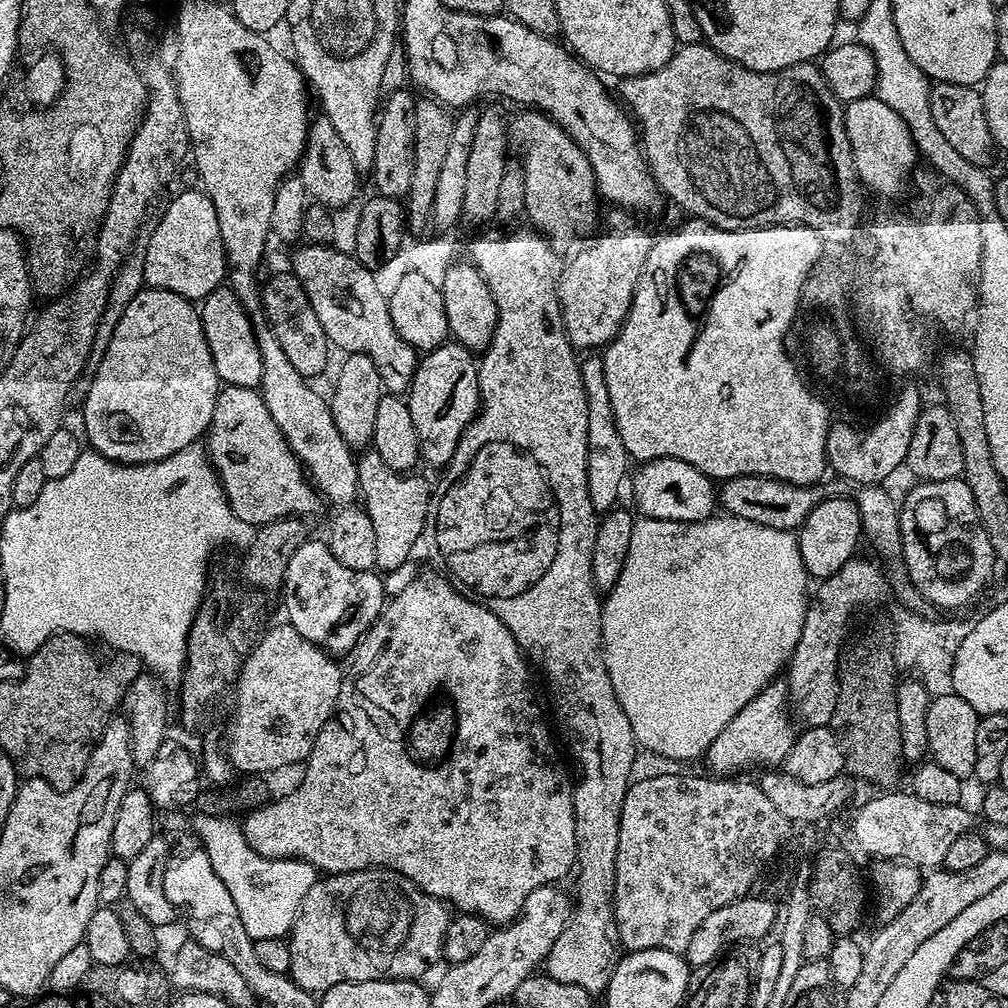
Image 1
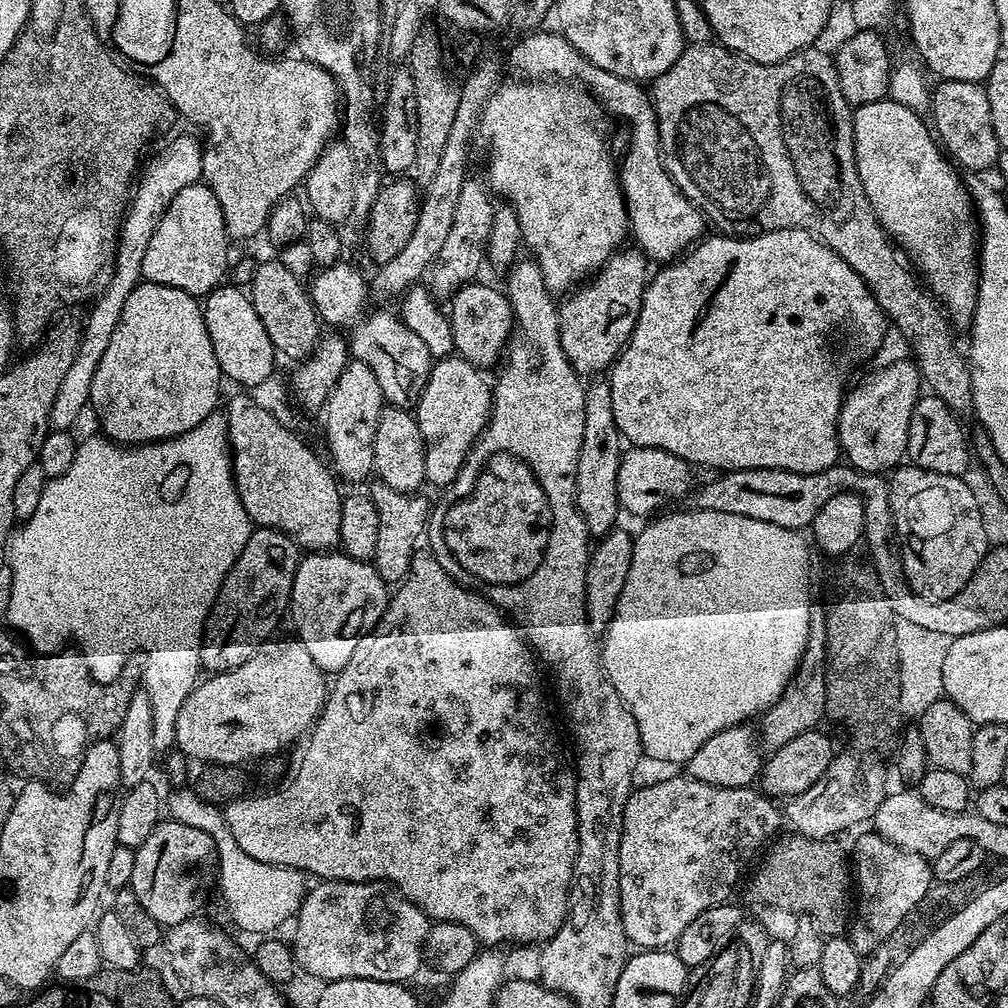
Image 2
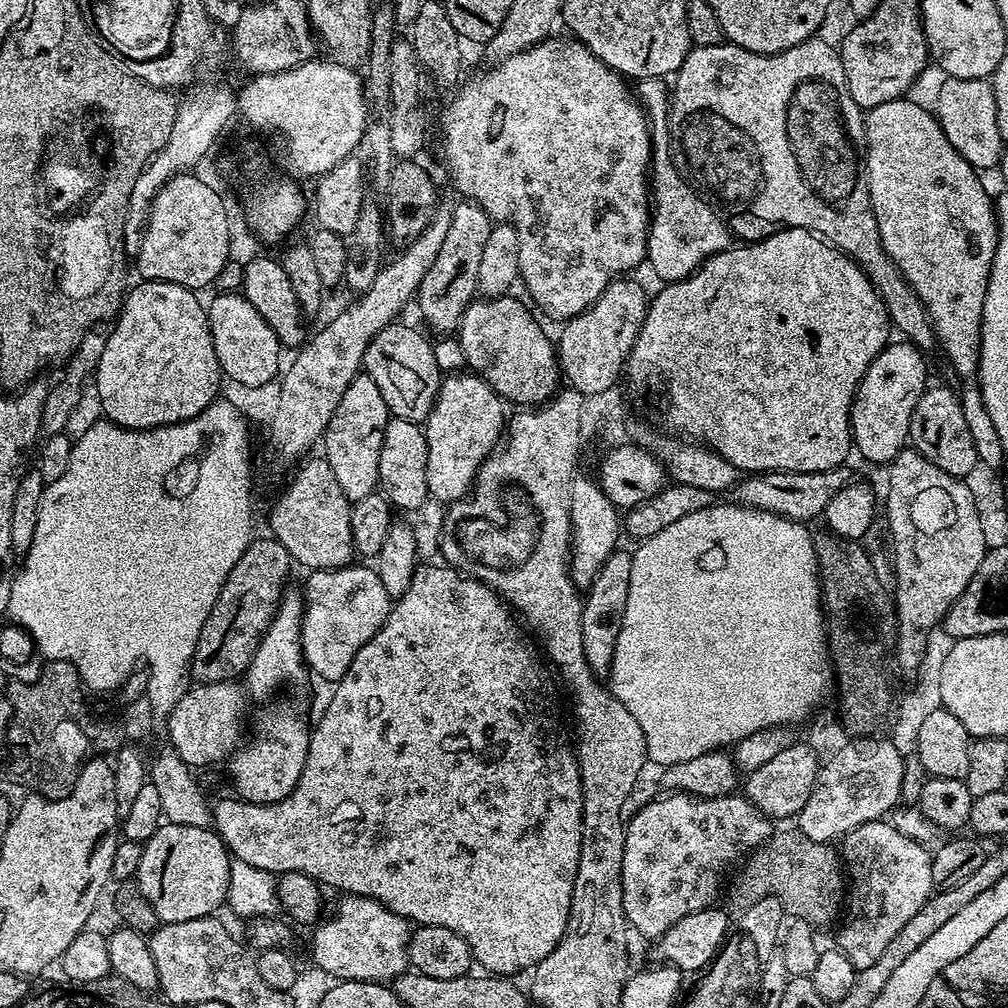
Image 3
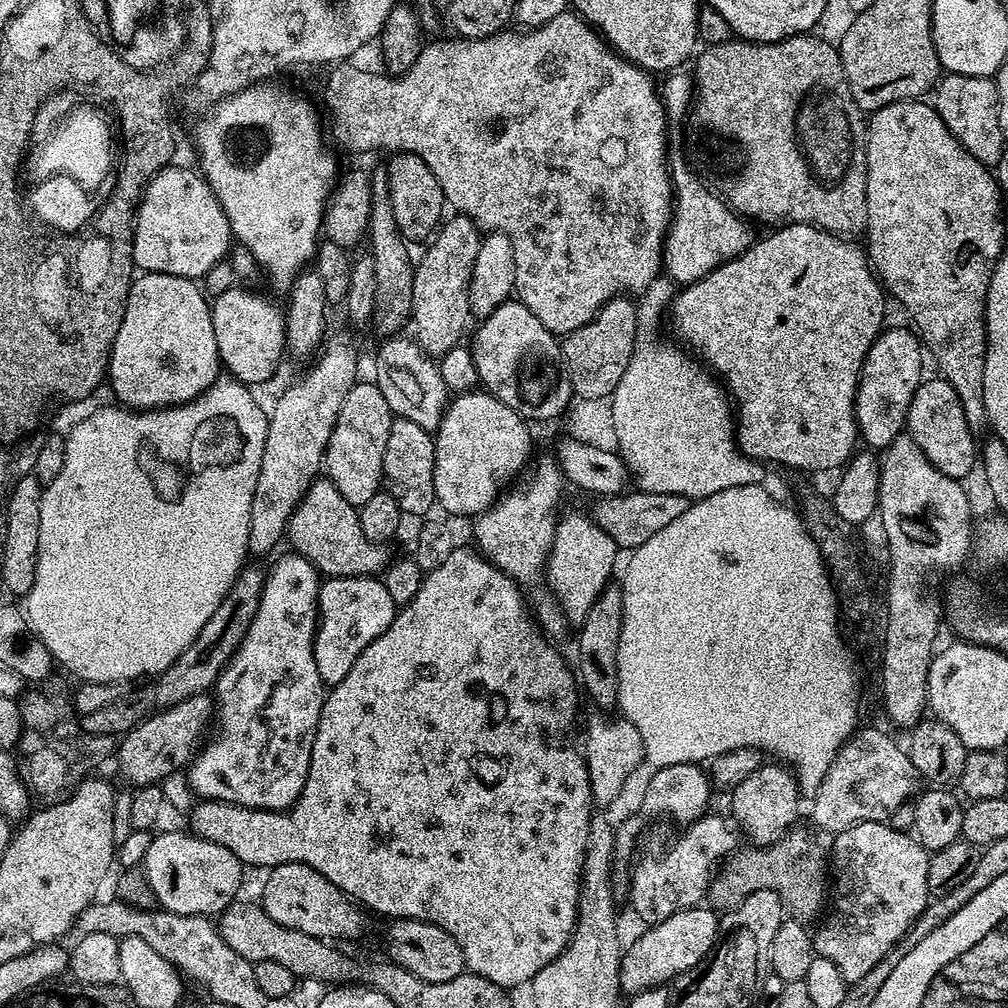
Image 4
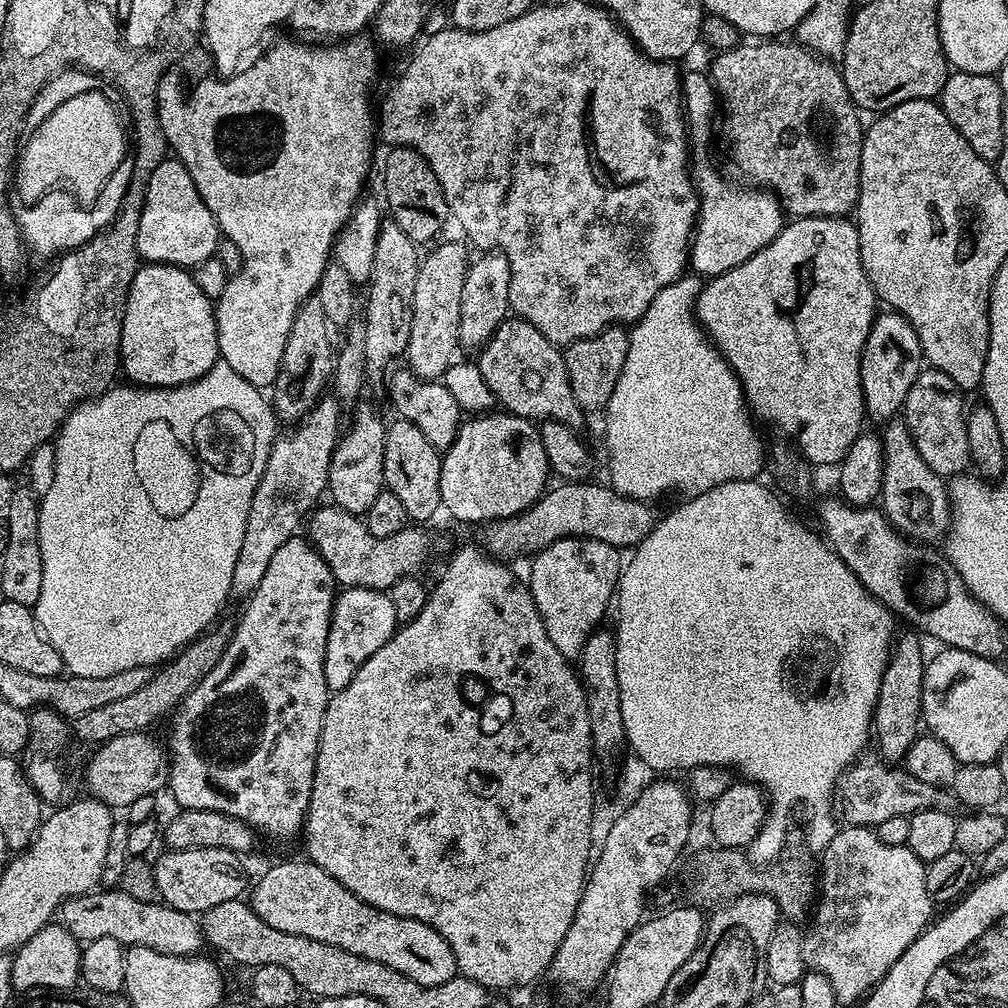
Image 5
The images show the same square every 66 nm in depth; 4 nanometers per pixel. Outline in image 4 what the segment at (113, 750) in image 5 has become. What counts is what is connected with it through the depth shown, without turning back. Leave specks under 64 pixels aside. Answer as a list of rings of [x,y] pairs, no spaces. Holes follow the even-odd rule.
[[[201,694],[186,698],[172,708],[165,708],[135,724],[129,732],[119,737],[116,764],[132,786],[160,784],[177,771],[176,764],[187,765],[197,751],[196,731],[209,727],[214,716],[214,700],[211,695]]]

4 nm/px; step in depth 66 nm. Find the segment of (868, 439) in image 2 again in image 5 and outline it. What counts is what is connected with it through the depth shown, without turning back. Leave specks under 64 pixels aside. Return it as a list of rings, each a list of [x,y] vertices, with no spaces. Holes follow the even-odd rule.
[[[895,310],[881,311],[870,326],[870,334],[866,334],[860,363],[864,410],[871,419],[873,416],[879,422],[887,422],[901,415],[906,394],[910,394],[910,386],[914,386],[922,370],[923,360],[924,352],[910,321]]]

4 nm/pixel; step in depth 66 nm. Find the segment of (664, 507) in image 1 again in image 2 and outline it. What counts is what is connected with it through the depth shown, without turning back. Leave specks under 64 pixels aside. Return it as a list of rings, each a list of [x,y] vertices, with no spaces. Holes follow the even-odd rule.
[[[635,446],[629,447],[627,451],[625,451],[623,455],[621,455],[620,457],[620,469],[618,470],[618,478],[616,479],[616,481],[618,482],[618,494],[616,495],[616,499],[619,500],[620,507],[621,509],[623,509],[625,513],[629,512],[629,514],[632,516],[649,515],[648,517],[651,517],[653,514],[659,513],[661,510],[664,510],[664,509],[659,510],[659,508],[664,508],[667,506],[667,504],[672,504],[675,502],[675,500],[682,499],[684,495],[685,499],[685,497],[687,497],[689,493],[693,491],[694,483],[692,484],[692,472],[694,472],[693,465],[687,464],[685,460],[683,460],[682,458],[678,458],[674,454],[670,454],[669,452],[667,452],[666,450],[662,450],[661,448],[637,448]]]

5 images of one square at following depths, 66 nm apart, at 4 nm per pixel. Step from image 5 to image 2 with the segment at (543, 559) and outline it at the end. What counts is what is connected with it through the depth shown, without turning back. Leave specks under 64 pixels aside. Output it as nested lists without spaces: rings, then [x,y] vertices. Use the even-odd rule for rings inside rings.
[[[596,378],[587,385],[585,394],[584,394],[584,429],[582,430],[582,450],[578,450],[578,474],[576,475],[576,505],[578,510],[582,514],[582,518],[586,522],[588,527],[589,537],[599,538],[605,536],[608,532],[612,531],[613,528],[617,527],[618,520],[616,520],[616,515],[621,515],[622,509],[620,507],[619,500],[616,499],[618,494],[618,470],[620,469],[620,457],[622,455],[622,437],[619,430],[616,428],[616,423],[614,422],[614,410],[612,409],[612,399],[610,398],[610,390],[612,389],[611,383],[605,382],[603,384],[603,379]]]

